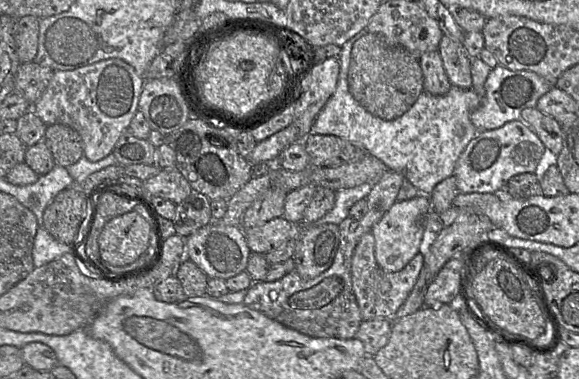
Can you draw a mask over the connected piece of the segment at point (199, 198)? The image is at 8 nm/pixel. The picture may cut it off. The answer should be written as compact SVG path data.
M192 191L182 202L176 204L172 219L175 232L188 237L199 228L212 222L210 199L197 191Z

